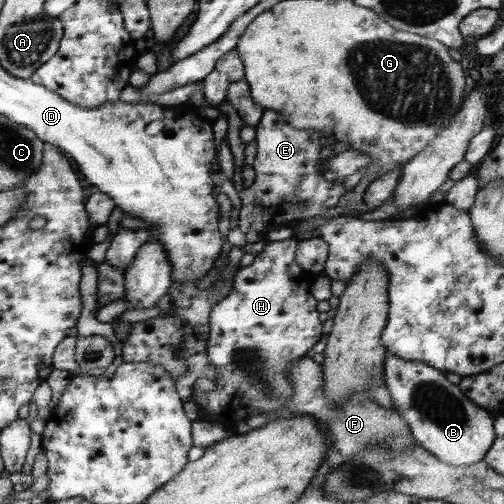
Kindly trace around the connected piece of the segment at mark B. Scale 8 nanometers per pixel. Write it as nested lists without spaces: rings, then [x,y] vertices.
[[[387,350],[384,367],[393,395],[392,409],[408,423],[418,445],[452,466],[465,467],[483,460],[498,437],[493,429],[495,415],[466,398],[459,385],[448,381],[433,365],[406,360]]]

